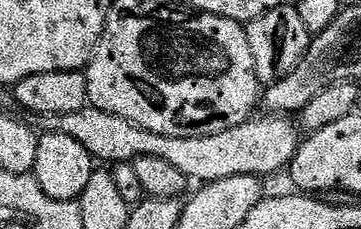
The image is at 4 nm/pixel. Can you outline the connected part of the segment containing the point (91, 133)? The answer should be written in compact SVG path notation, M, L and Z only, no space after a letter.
M85 106L81 111L63 115L45 116L45 126L51 131L59 131L80 141L84 149L95 160L107 159L110 165L137 160L140 155L160 157L167 168L175 167L182 175L190 179L202 179L203 184L215 183L224 177L233 175L257 175L267 177L273 171L289 168L298 151L300 131L293 118L282 113L270 113L267 119L251 117L245 123L228 128L227 131L214 131L210 135L192 137L168 137L152 133L143 127L137 127L119 115L98 111L92 106Z

